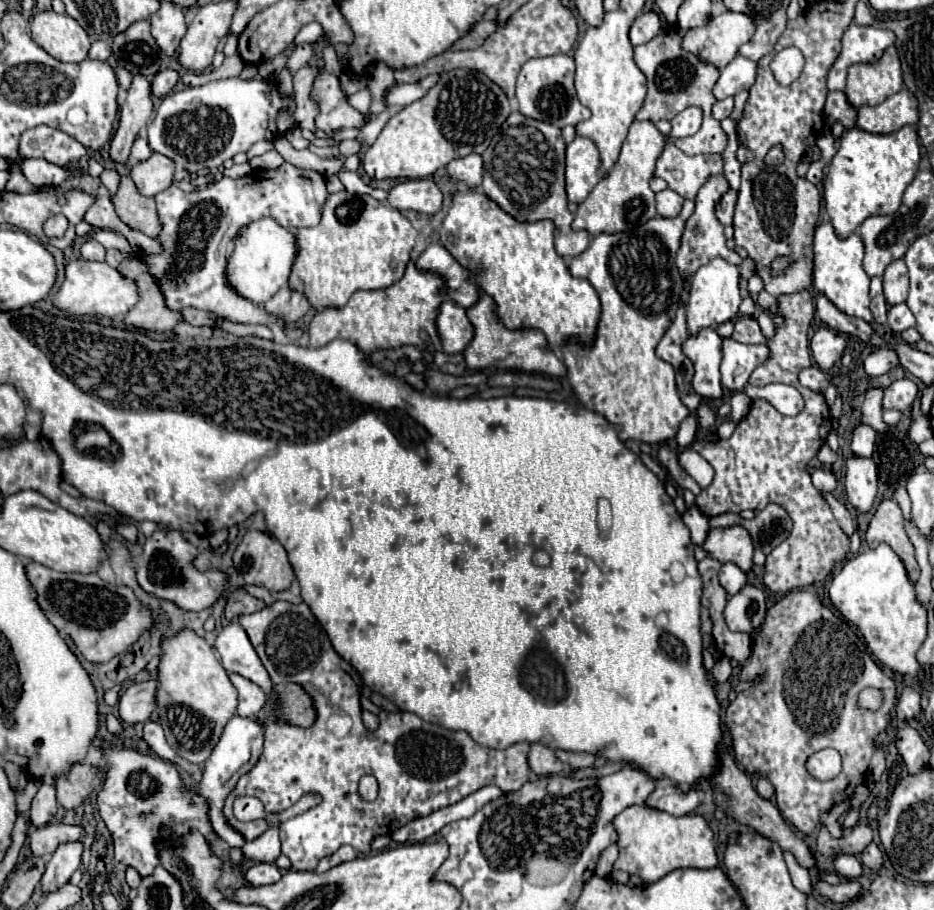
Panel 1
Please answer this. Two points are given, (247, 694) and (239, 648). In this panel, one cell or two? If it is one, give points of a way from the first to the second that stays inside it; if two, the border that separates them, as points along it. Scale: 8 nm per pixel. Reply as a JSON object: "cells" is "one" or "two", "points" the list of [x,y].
{"cells":"two","points":[[229,672],[239,673],[242,677],[246,677],[246,679],[259,685],[264,690],[264,693],[266,693],[267,698]]}

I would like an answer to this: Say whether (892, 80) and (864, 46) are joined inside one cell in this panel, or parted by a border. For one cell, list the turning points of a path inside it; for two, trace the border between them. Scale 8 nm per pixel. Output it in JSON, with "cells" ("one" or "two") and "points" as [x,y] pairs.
{"cells":"two","points":[[843,91],[847,79],[847,70],[852,65],[877,60],[888,47],[895,44]]}

